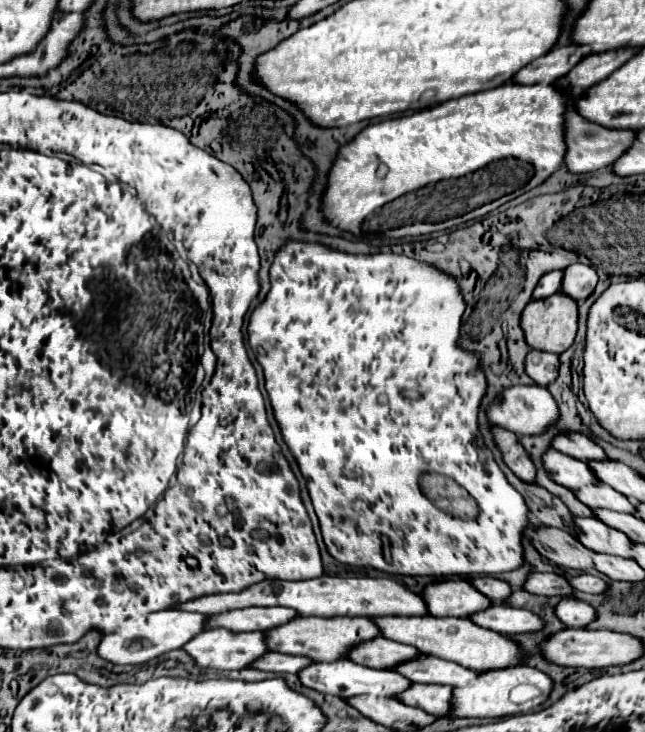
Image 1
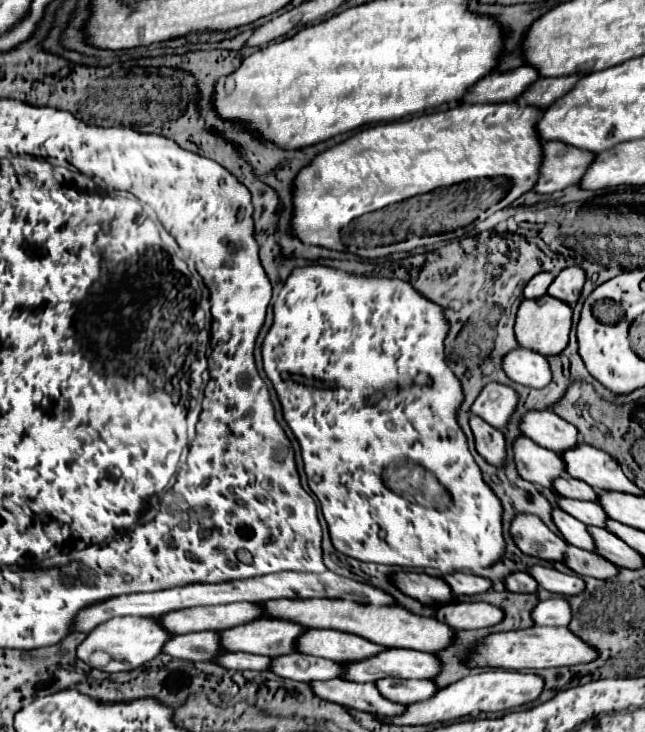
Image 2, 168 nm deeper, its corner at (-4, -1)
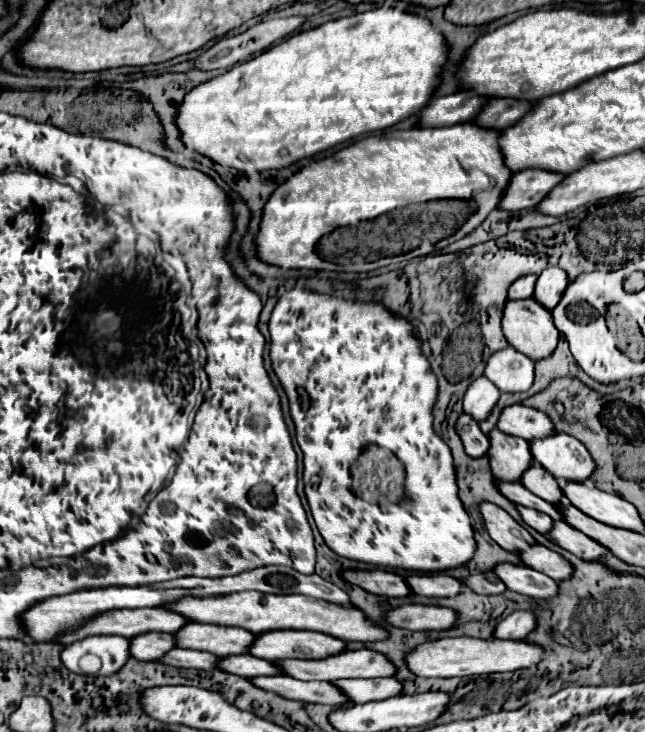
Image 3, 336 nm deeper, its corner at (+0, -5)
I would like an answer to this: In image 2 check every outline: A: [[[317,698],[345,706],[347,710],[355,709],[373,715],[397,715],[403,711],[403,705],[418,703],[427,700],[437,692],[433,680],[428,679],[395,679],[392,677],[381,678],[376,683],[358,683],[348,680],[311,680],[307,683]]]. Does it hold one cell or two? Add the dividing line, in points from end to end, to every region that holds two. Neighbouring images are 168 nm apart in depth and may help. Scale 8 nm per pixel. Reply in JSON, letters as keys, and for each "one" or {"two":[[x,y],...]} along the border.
{"A":{"two":[[375,683],[374,686],[383,696],[402,705]]}}

